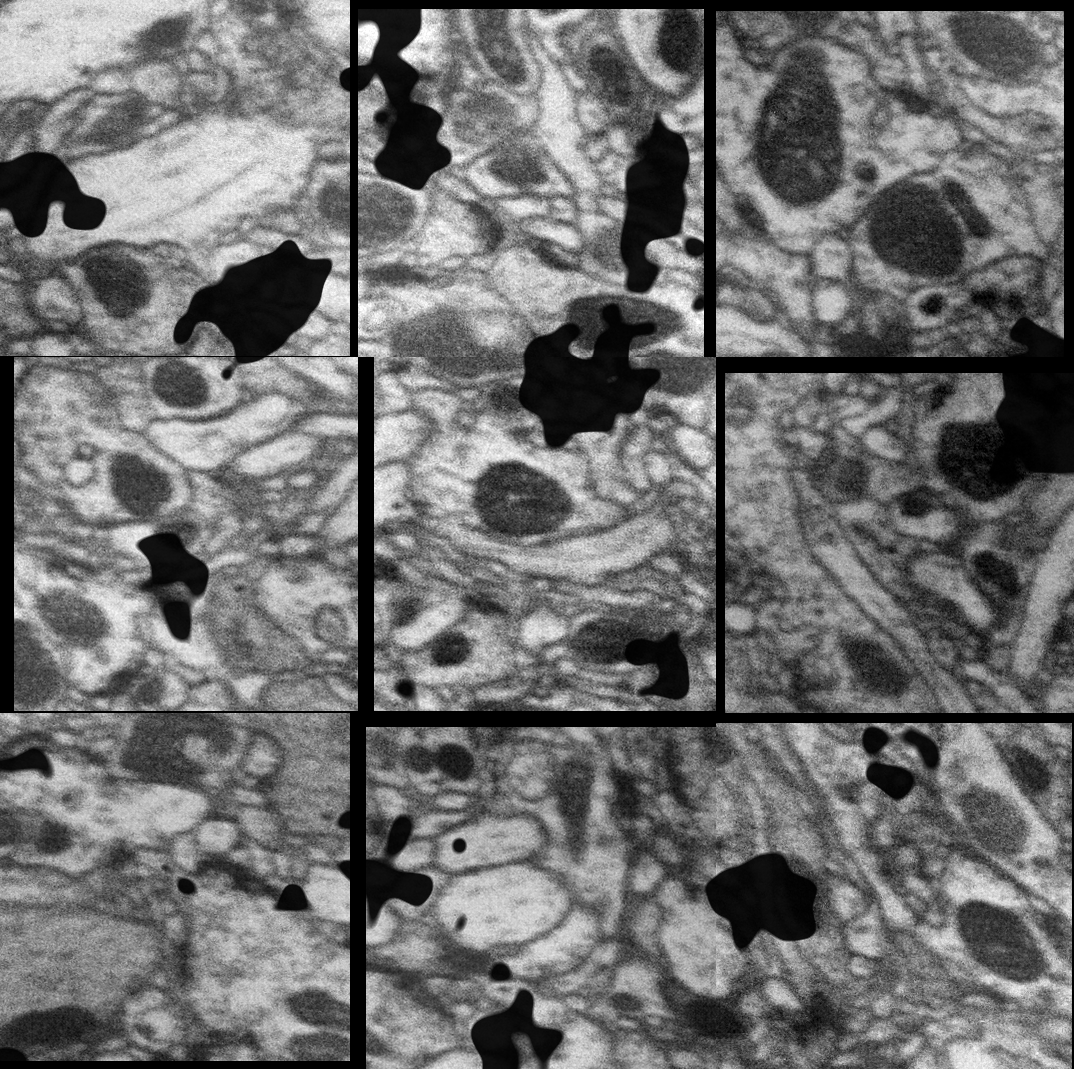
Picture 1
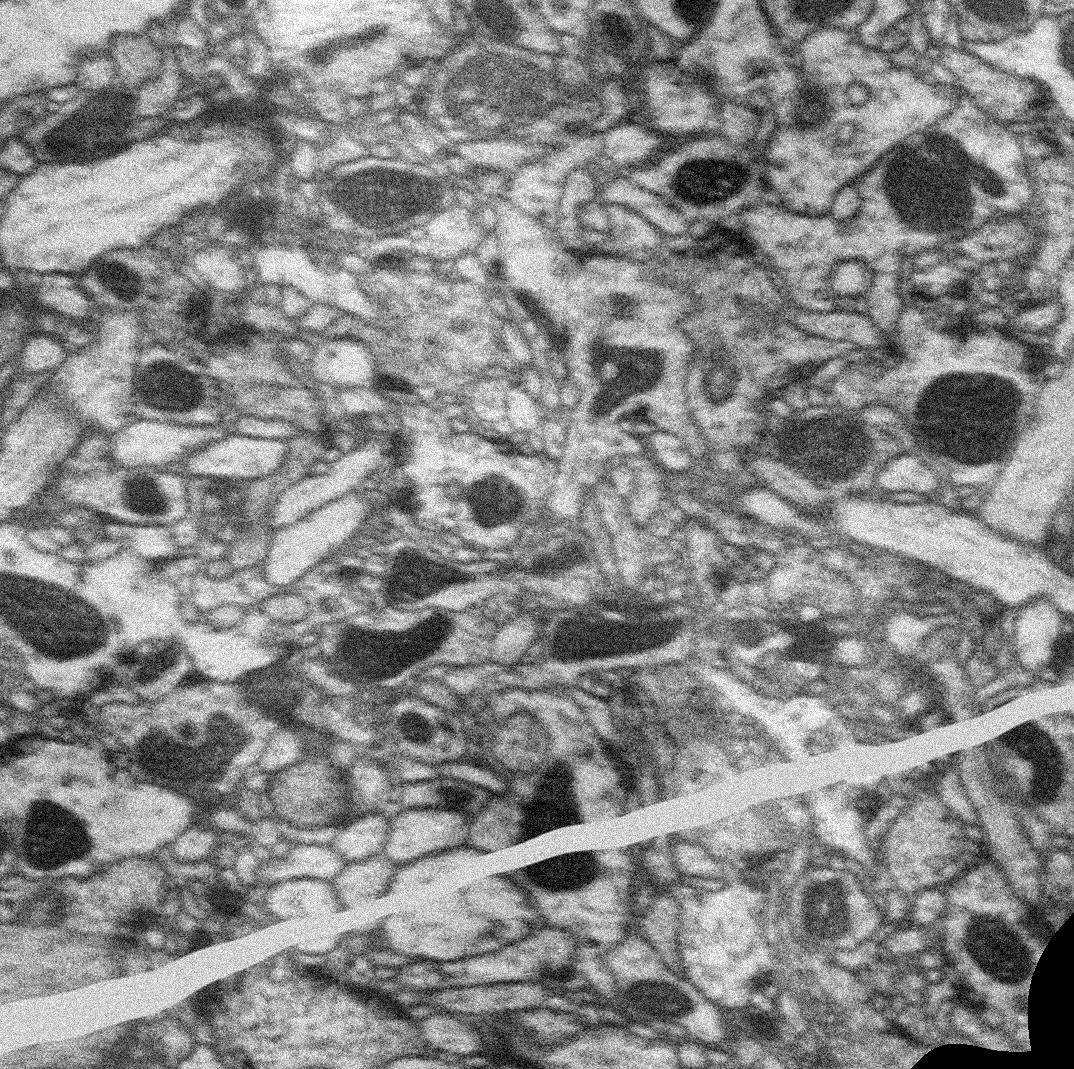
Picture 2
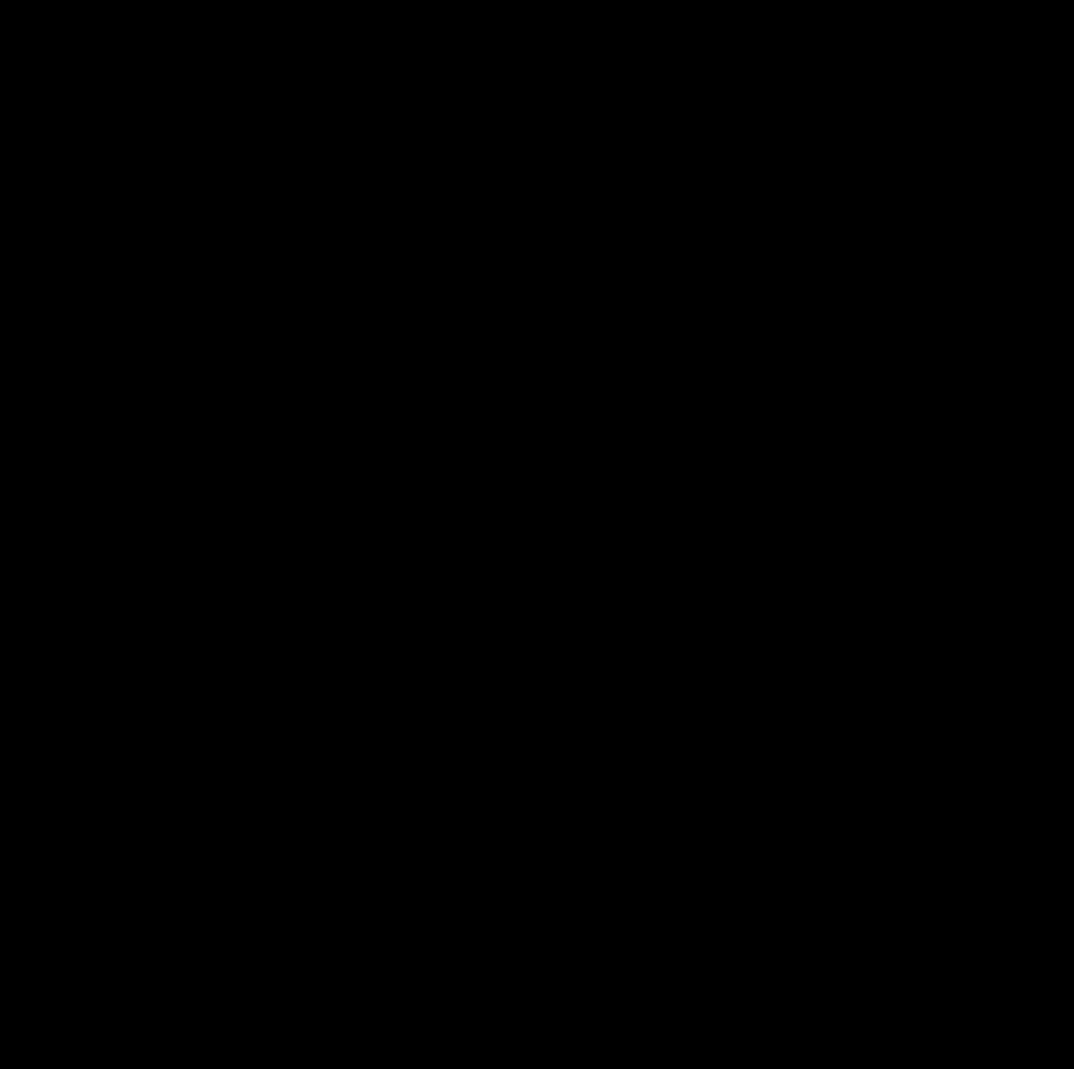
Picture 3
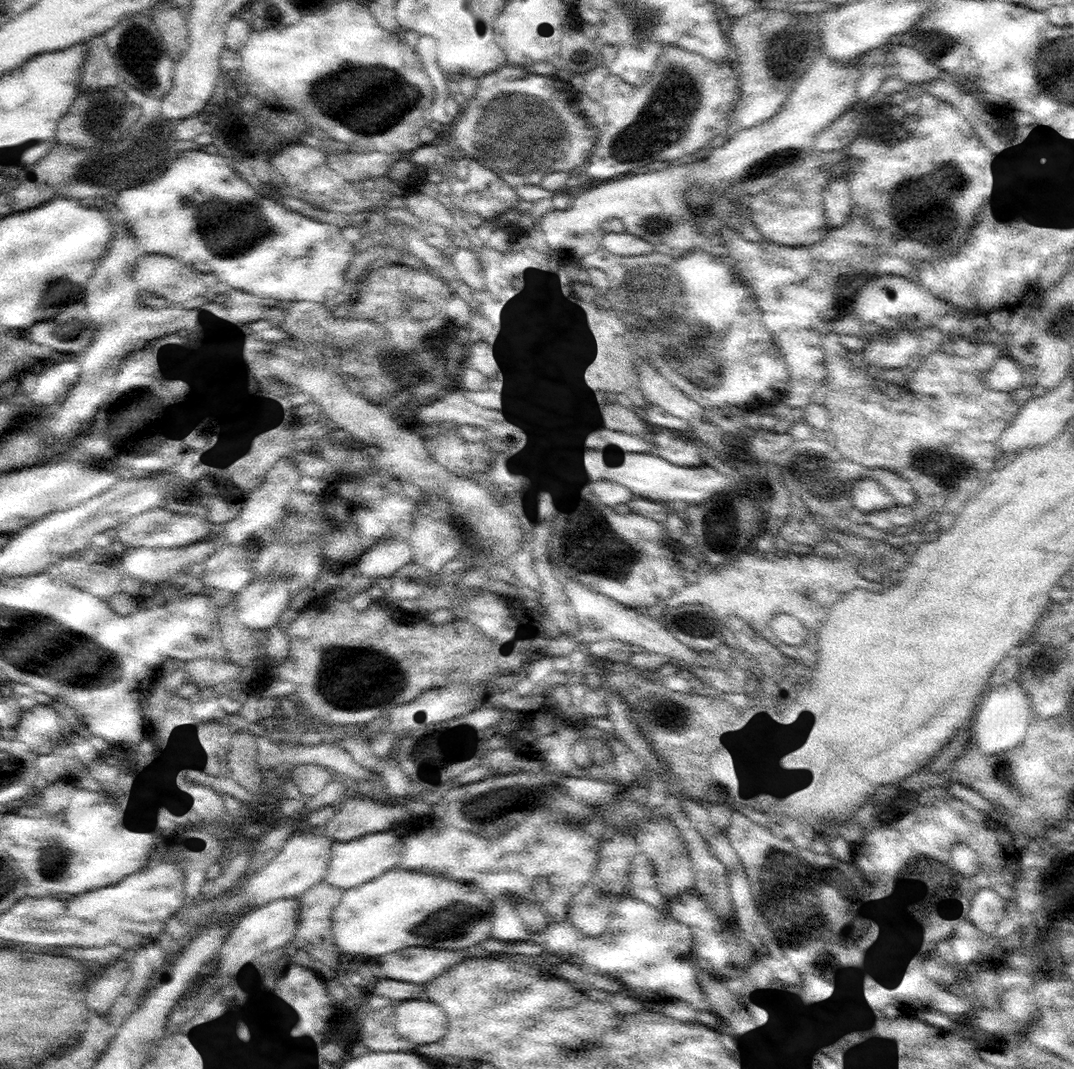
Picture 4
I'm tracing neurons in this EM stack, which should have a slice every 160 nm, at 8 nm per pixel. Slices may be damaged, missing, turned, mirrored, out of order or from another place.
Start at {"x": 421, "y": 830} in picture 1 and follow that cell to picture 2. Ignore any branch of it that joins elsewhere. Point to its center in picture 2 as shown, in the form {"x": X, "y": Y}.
{"x": 472, "y": 801}

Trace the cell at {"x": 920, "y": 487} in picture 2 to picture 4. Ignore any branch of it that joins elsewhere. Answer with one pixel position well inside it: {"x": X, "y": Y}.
{"x": 870, "y": 497}

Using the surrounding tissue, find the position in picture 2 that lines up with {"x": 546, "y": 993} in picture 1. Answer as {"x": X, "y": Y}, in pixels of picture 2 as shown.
{"x": 529, "y": 993}

